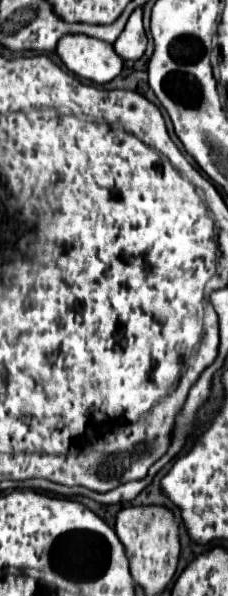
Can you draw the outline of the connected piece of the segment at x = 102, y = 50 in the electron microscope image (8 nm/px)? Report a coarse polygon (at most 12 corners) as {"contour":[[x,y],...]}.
{"contour":[[63,36],[57,54],[69,72],[107,84],[123,70],[113,46]]}

